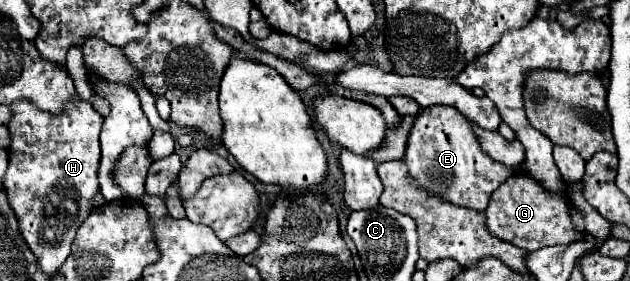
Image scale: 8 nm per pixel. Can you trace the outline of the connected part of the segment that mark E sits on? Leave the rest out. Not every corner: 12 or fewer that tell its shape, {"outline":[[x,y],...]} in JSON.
{"outline":[[453,107],[419,111],[405,163],[429,195],[485,211],[515,173]]}

